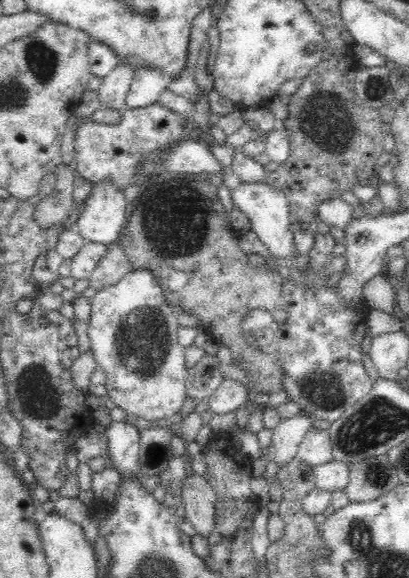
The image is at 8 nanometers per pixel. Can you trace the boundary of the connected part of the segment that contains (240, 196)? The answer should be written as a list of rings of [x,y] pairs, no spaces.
[[[265,180],[251,183],[241,181],[235,190],[232,190],[231,199],[233,205],[251,221],[251,231],[257,234],[272,256],[295,256],[294,234],[290,232],[289,200],[281,191]]]

